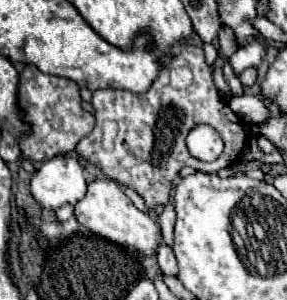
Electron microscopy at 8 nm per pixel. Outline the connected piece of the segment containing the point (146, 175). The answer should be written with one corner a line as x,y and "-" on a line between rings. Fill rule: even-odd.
181,44
173,56
169,54
163,58
167,66
161,70
161,74
151,84
151,88
143,94
133,94
127,90
95,90
93,92
91,106
93,106
97,124
93,132
85,136
75,148
75,152
81,158
99,166
109,180
135,190
145,200
147,208
155,208
159,204
165,206
169,202
171,180
179,174
183,166
191,166
203,172
219,172
221,168
231,166
243,156
243,150
249,138
249,126
243,124
243,120
221,98
213,82
213,68
211,64
205,62
203,48
193,44
-
175,66
187,66
191,70
193,82
187,88
179,90
171,86
169,70
-
105,120
113,120
119,126
111,150
105,150
101,144
-
199,124
213,126
225,142
225,150
217,158
217,162
199,162
187,150
185,138
189,130
193,130

